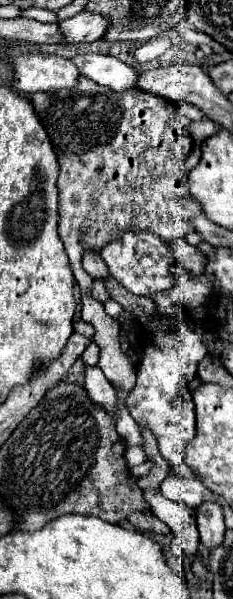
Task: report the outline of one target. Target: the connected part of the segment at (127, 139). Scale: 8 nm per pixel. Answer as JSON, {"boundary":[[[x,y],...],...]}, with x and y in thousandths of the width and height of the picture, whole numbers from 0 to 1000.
{"boundary":[[[339,127],[339,140],[305,150],[253,150],[253,154],[159,154],[124,160],[167,197],[185,200],[185,210],[227,237],[236,257],[253,264],[253,394],[279,407],[279,421],[296,427],[296,447],[348,481],[348,528],[365,538],[408,544],[399,571],[425,578],[425,604],[416,611],[442,618],[459,634],[476,641],[511,641],[528,651],[562,654],[579,644],[579,611],[554,604],[545,594],[528,594],[511,581],[511,551],[519,541],[485,531],[468,531],[442,518],[442,508],[399,501],[391,494],[391,474],[399,464],[356,451],[348,434],[365,417],[433,421],[433,414],[494,401],[502,391],[536,381],[614,381],[708,404],[742,404],[760,397],[794,397],[811,387],[837,387],[820,364],[871,357],[871,344],[820,327],[803,311],[803,287],[777,284],[777,267],[794,267],[828,250],[828,230],[803,214],[785,214],[760,200],[760,174],[734,174],[734,167],[700,167],[665,157],[614,154],[614,150],[536,150],[494,154],[459,144],[425,144],[399,134]]]}

